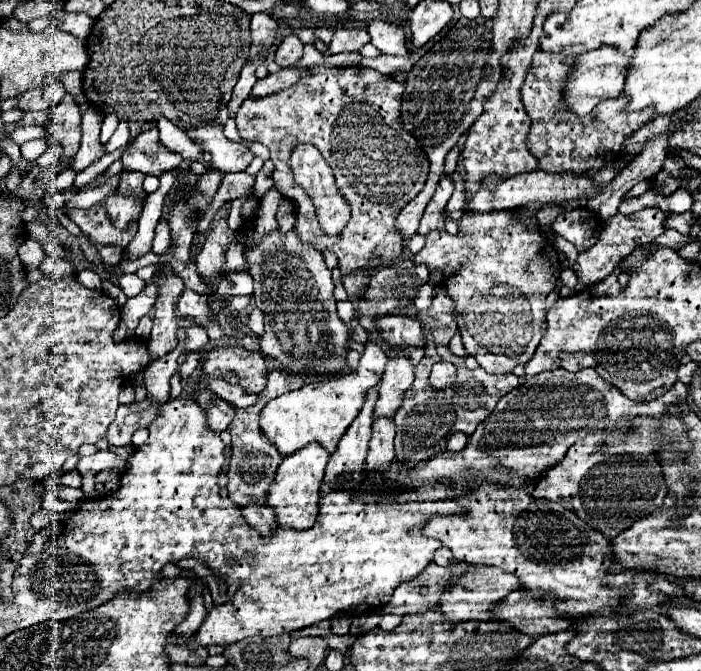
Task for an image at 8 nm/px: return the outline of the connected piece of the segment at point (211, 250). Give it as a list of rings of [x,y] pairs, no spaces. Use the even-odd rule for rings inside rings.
[[[226,202],[224,206],[226,206],[226,208],[222,208],[224,216],[218,222],[214,222],[214,226],[208,232],[208,238],[202,246],[202,252],[198,254],[198,272],[206,282],[216,282],[216,278],[220,276],[220,270],[226,262],[224,260],[226,250],[234,240],[234,232],[230,232],[230,228],[226,224],[226,218],[230,212],[230,202]]]

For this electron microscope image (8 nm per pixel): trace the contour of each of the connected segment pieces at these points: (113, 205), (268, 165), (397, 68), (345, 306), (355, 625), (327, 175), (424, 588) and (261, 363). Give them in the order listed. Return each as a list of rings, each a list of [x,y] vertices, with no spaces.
[[[116,192],[108,194],[106,200],[106,210],[110,214],[110,218],[114,220],[114,226],[116,228],[128,228],[132,220],[138,220],[140,212],[142,212],[142,206],[144,202],[134,198],[134,196],[118,196]]]
[[[266,160],[262,170],[256,174],[256,184],[254,184],[254,196],[262,198],[268,190],[274,188],[274,182],[272,182],[272,172],[274,172],[274,164],[272,160]]]
[[[380,54],[378,58],[362,58],[362,66],[368,66],[368,68],[374,68],[382,74],[392,76],[394,72],[409,72],[413,67],[413,63],[403,57]]]
[[[338,301],[336,303],[336,309],[339,317],[346,325],[350,325],[356,318],[356,311],[351,301]]]
[[[370,614],[370,616],[356,616],[354,620],[352,620],[352,628],[350,628],[350,632],[354,634],[354,636],[358,636],[358,634],[364,634],[364,632],[370,632],[372,628],[376,628],[378,626],[378,622],[380,622],[380,616],[378,614]]]
[[[300,144],[298,148],[294,148],[294,152],[290,156],[290,166],[292,166],[292,172],[294,172],[296,184],[302,186],[308,192],[308,196],[314,200],[318,222],[320,222],[324,234],[328,234],[328,236],[340,234],[342,228],[348,224],[350,206],[344,200],[344,196],[340,194],[340,190],[336,186],[336,180],[334,180],[334,174],[332,174],[332,168],[322,158],[322,154],[318,152],[318,148],[314,148],[312,144]]]
[[[432,562],[426,568],[426,572],[422,572],[422,576],[418,576],[412,582],[400,584],[396,588],[394,596],[390,598],[390,602],[380,610],[380,614],[406,616],[406,614],[414,614],[414,612],[434,610],[434,600],[438,600],[438,596],[442,596],[444,584],[452,578],[462,576],[462,572],[468,568],[472,568],[472,566],[462,564],[462,562],[456,562],[450,568],[438,566]]]
[[[226,346],[220,350],[212,350],[206,354],[202,362],[202,378],[208,380],[210,376],[224,378],[226,370],[238,374],[240,386],[248,394],[258,394],[266,386],[266,360],[260,352],[250,352],[236,346]]]

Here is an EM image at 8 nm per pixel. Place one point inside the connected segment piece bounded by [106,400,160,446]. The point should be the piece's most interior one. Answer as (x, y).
(128, 419)

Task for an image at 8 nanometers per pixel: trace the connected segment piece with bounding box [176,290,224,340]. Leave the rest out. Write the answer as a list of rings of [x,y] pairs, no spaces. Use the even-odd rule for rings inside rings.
[[[184,290],[178,299],[178,316],[180,318],[190,318],[194,324],[202,326],[208,332],[210,340],[220,340],[224,338],[224,330],[220,324],[211,317],[211,309],[208,307],[208,296],[196,294],[192,290]]]

